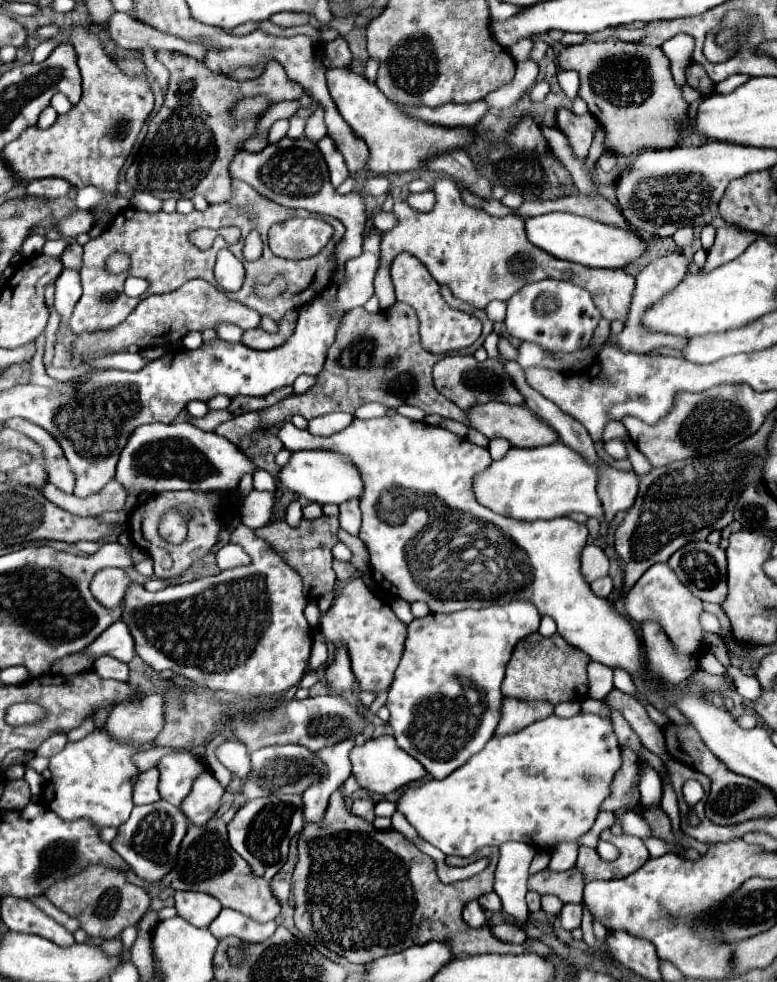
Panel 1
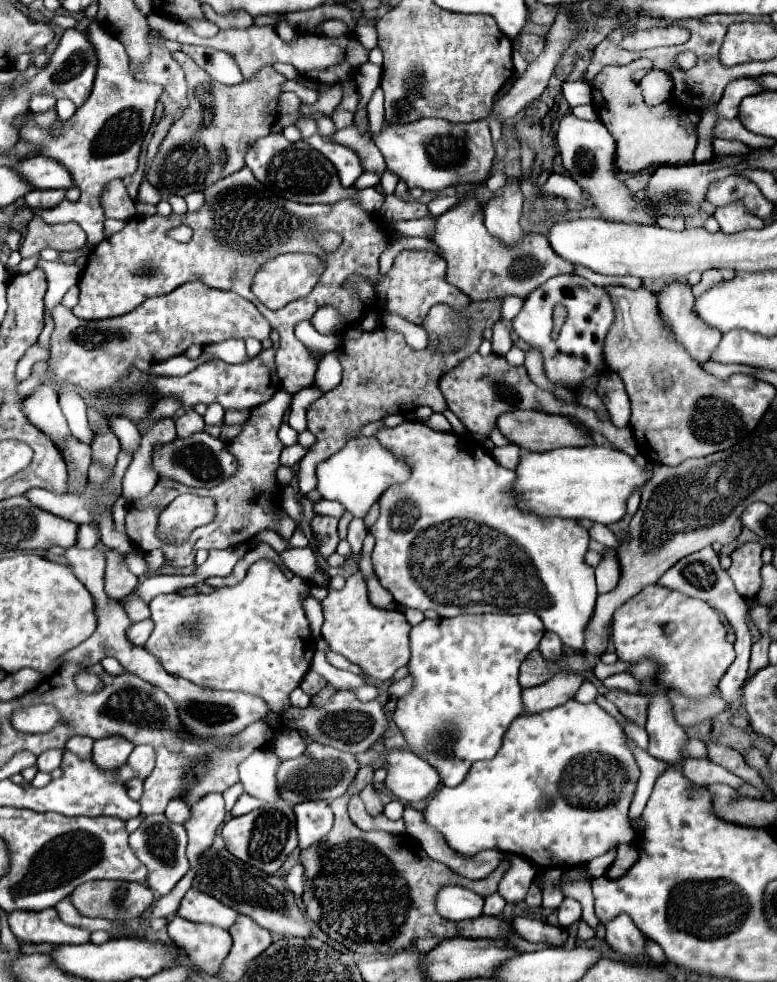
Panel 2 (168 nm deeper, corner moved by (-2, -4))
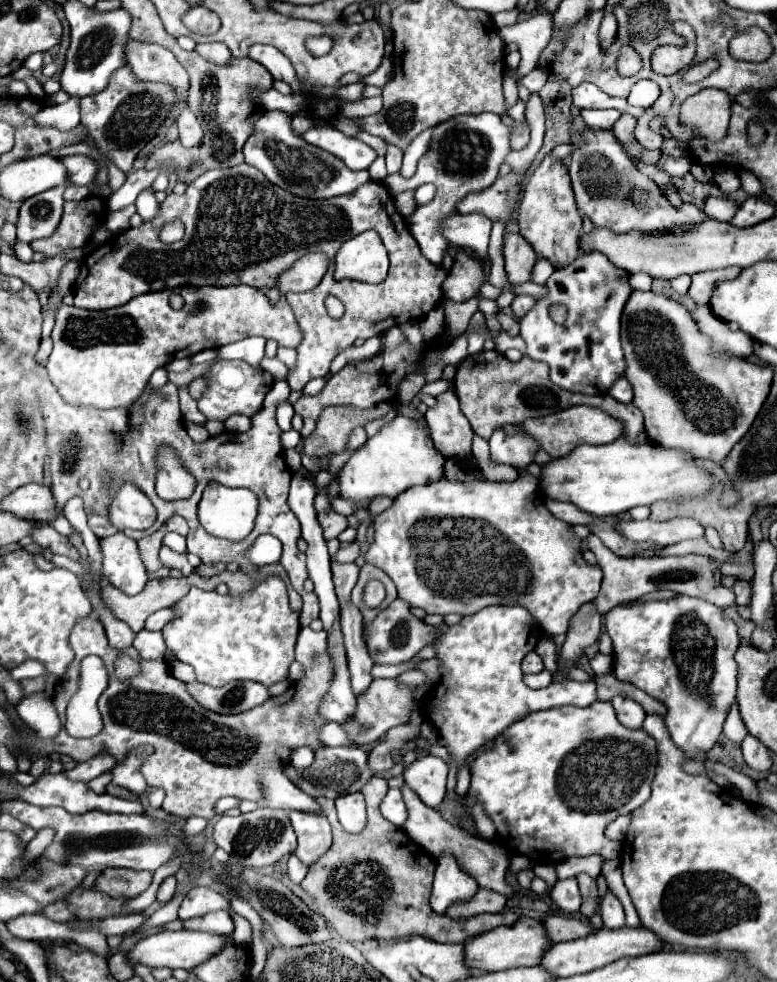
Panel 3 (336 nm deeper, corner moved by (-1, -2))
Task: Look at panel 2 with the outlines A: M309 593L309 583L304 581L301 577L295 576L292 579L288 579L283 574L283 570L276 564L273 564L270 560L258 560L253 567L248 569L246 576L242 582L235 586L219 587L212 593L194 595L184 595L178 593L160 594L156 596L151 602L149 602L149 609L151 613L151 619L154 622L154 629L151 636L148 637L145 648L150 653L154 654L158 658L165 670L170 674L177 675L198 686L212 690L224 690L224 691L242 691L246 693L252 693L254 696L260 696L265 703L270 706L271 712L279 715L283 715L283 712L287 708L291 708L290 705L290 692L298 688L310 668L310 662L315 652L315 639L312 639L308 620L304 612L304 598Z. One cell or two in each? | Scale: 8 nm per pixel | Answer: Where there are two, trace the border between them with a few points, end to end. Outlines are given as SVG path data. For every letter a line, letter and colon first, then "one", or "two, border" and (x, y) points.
A: one

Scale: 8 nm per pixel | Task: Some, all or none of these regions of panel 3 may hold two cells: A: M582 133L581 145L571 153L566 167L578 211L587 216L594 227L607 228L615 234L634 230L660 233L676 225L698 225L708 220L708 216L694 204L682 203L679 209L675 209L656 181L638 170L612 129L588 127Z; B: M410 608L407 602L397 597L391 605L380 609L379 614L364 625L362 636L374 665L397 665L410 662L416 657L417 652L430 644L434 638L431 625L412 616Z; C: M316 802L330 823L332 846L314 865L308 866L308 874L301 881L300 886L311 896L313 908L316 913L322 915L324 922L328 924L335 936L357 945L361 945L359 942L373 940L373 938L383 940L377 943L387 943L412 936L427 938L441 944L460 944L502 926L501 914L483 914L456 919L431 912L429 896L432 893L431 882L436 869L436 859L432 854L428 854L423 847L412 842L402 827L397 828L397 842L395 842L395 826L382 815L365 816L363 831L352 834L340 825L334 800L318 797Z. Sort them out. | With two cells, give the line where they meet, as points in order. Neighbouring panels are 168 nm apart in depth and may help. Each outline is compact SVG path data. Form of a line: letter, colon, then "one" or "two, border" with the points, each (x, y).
A: one
B: one
C: one

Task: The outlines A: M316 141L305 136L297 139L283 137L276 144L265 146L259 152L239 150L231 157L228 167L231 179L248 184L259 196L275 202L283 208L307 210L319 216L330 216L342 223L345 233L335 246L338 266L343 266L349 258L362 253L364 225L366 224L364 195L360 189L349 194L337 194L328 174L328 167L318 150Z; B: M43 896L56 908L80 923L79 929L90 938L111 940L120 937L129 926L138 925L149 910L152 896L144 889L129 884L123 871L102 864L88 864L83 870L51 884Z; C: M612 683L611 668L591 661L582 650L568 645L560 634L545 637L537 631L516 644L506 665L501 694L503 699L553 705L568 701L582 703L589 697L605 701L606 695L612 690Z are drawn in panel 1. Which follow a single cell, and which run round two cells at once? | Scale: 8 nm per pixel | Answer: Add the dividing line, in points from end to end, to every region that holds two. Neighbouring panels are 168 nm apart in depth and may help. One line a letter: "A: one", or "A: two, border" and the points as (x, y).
A: one
B: one
C: two, border (591, 661), (586, 666), (589, 696)

